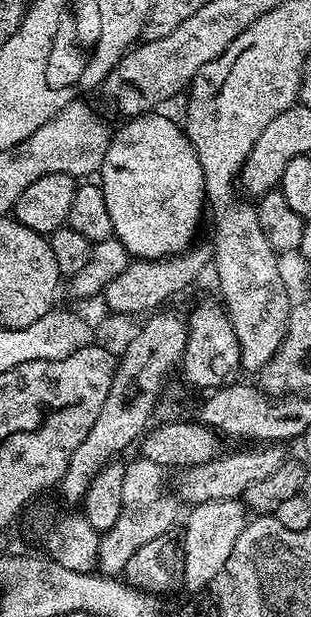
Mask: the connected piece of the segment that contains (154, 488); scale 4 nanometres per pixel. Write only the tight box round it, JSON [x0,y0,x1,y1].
[96,457,179,576]

